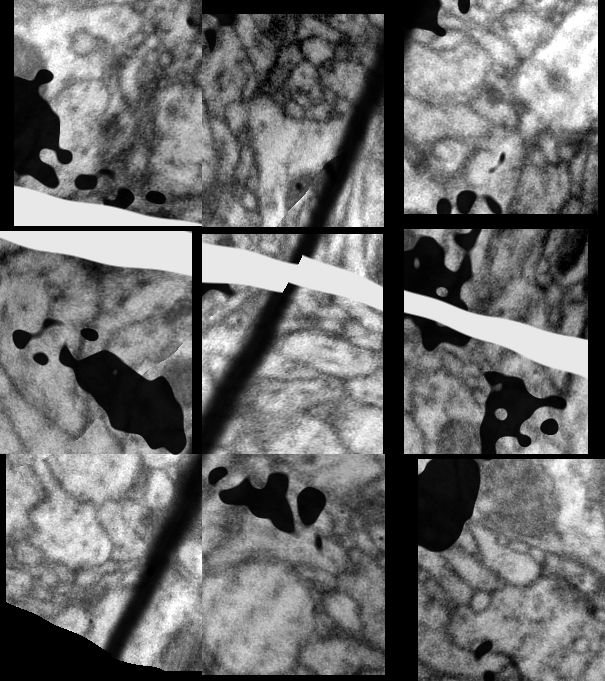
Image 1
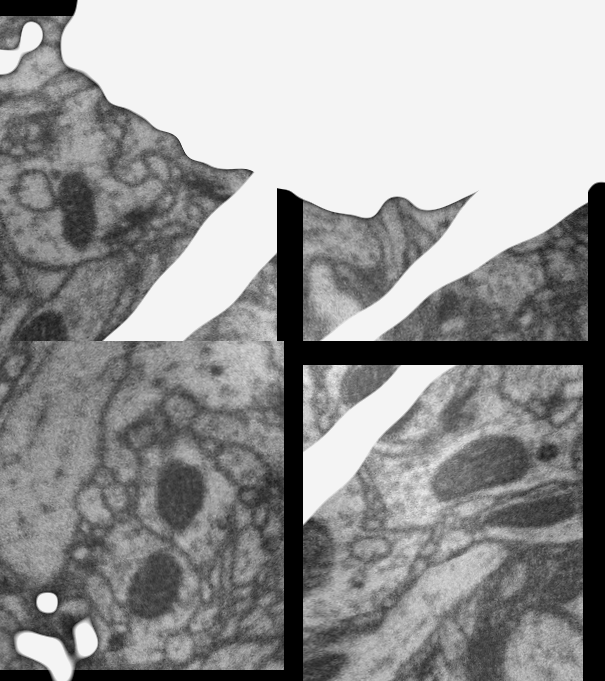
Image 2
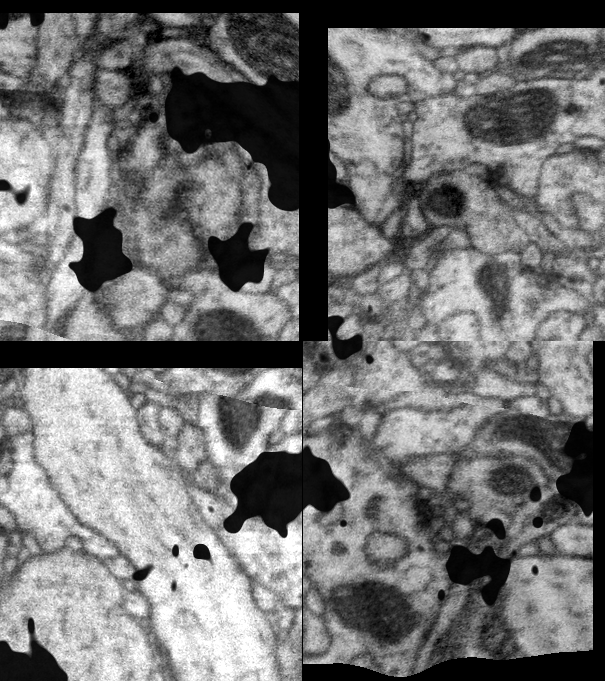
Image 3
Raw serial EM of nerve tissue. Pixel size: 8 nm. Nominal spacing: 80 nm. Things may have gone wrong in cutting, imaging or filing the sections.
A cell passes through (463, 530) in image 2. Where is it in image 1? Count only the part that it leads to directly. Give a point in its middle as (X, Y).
(573, 305)

